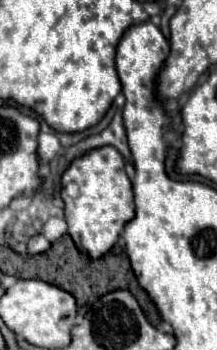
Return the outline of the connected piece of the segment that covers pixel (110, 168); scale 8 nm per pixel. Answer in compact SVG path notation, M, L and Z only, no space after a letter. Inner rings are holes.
M104 145L74 159L62 175L62 199L64 199L68 233L74 239L76 247L80 251L86 251L92 259L102 257L106 251L110 251L112 245L118 241L118 235L124 229L126 221L134 217L132 183L124 167L126 161L120 155L120 151L116 147ZM68 183L78 185L76 197L70 197L66 193Z

